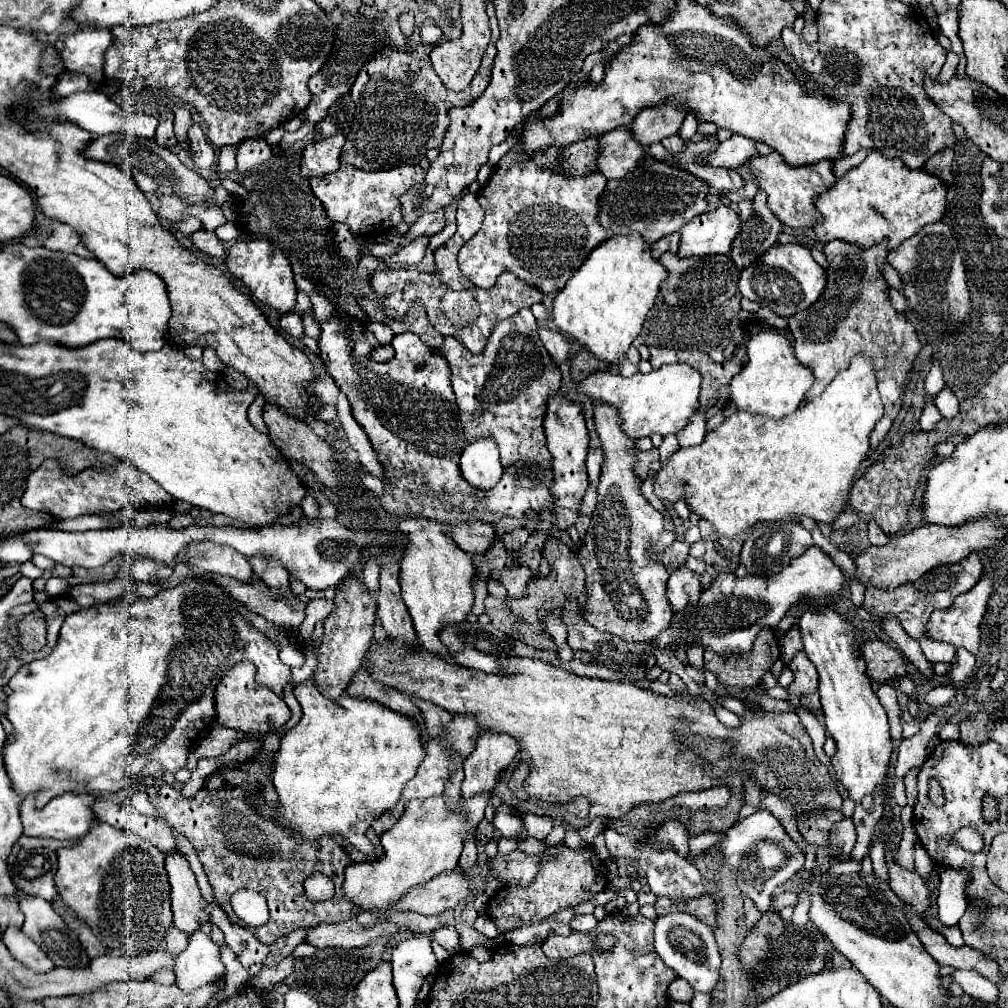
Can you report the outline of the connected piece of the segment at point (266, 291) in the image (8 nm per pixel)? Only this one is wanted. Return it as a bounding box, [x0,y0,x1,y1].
[225,238,297,312]

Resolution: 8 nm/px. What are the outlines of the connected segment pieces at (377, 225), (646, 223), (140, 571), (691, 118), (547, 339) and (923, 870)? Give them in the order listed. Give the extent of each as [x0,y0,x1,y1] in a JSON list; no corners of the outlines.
[[309,164,425,240],[599,160,707,244],[129,558,173,582],[677,112,697,140],[539,328,569,364],[915,842,937,880]]

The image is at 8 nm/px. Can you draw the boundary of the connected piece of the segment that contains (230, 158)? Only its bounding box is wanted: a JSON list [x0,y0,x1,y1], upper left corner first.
[217,146,236,173]

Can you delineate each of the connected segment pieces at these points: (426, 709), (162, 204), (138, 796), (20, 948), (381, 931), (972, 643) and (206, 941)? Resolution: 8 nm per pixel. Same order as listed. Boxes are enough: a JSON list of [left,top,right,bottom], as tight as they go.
[[413,698,453,738],[159,196,187,222],[129,792,155,814],[3,928,55,974],[305,920,397,948],[925,578,993,654],[175,930,225,992]]

